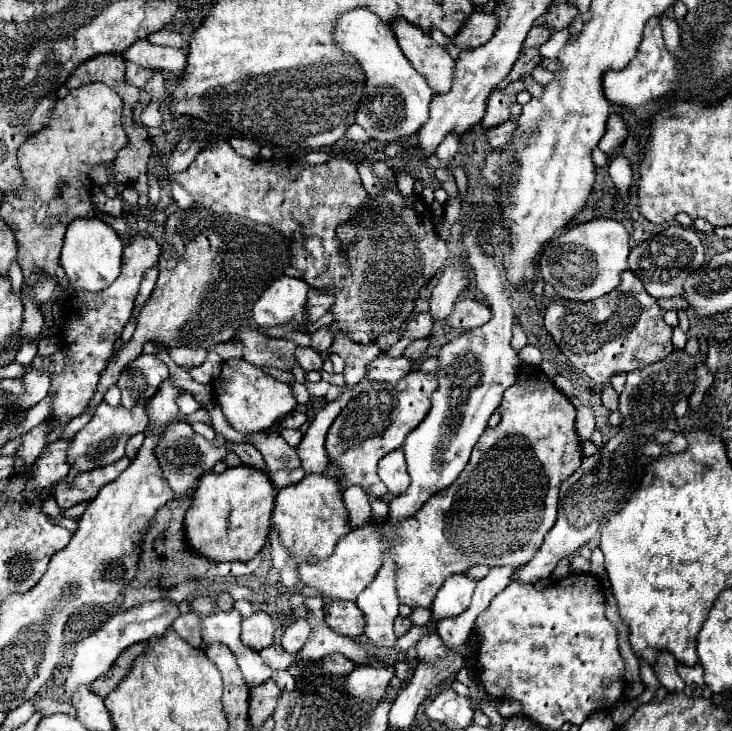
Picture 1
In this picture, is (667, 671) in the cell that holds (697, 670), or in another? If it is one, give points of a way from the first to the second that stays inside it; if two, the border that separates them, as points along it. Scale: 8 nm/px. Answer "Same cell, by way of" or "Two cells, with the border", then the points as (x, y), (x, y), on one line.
Two cells, with the border (678, 663), (677, 671), (679, 672), (681, 679), (686, 684)

